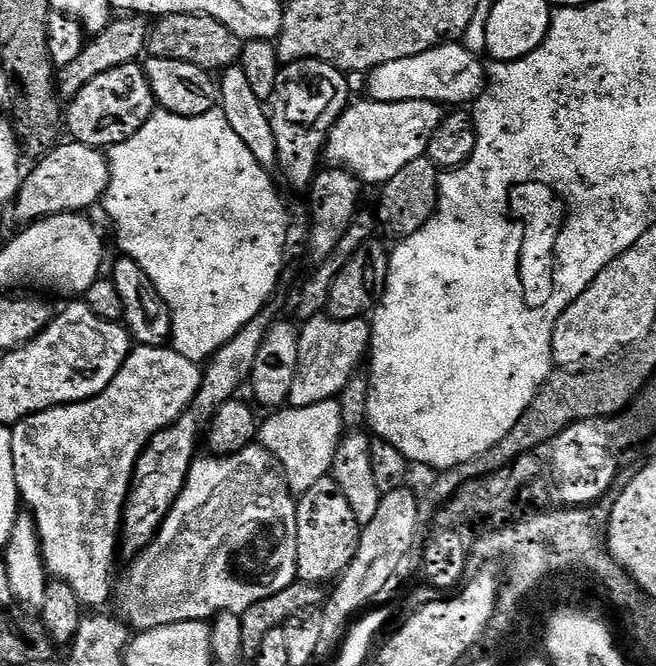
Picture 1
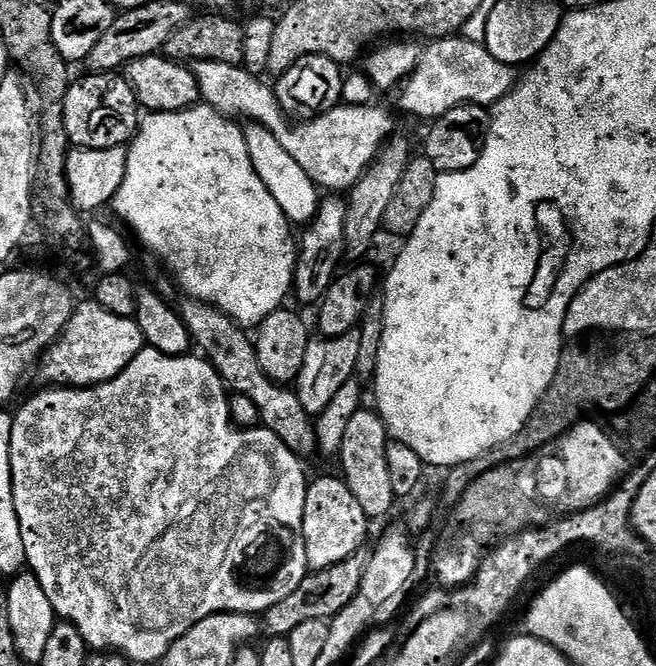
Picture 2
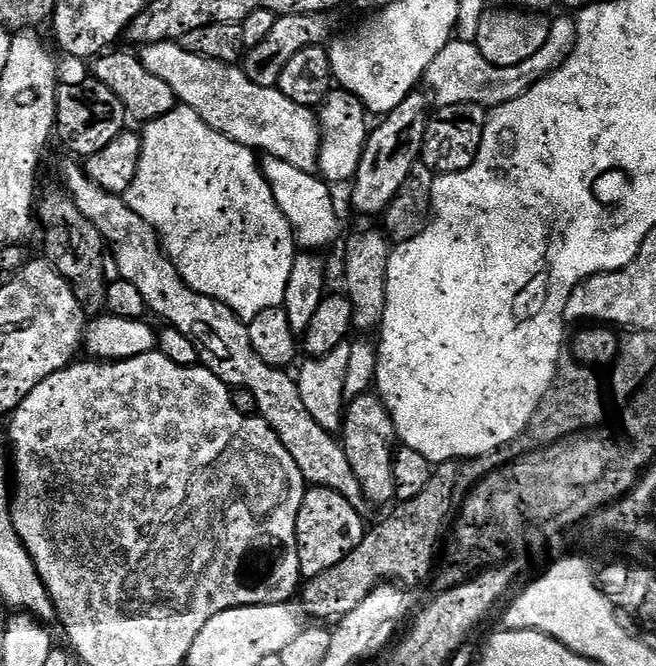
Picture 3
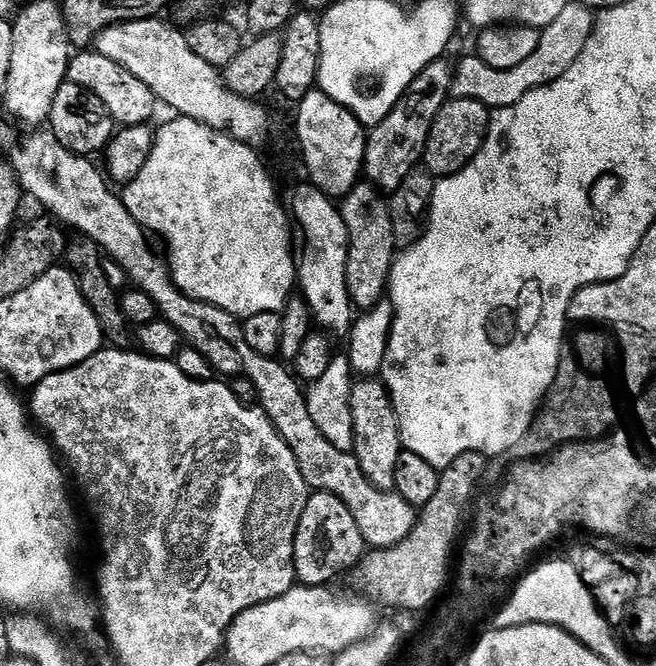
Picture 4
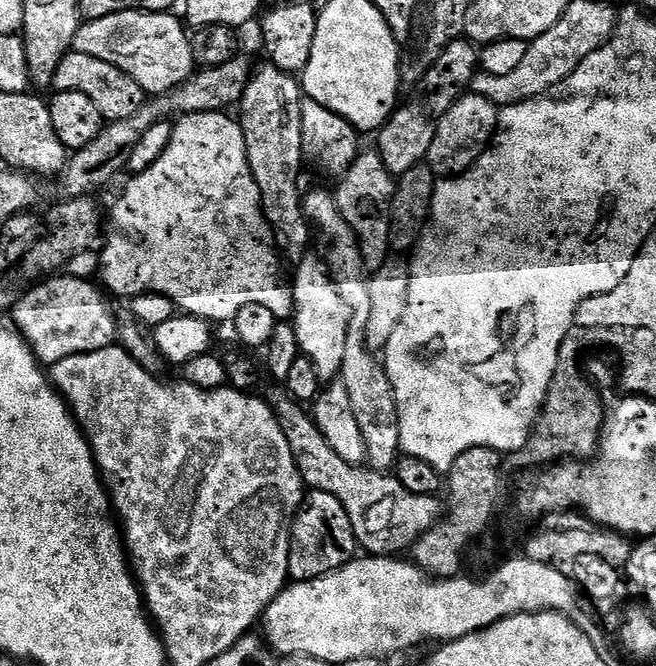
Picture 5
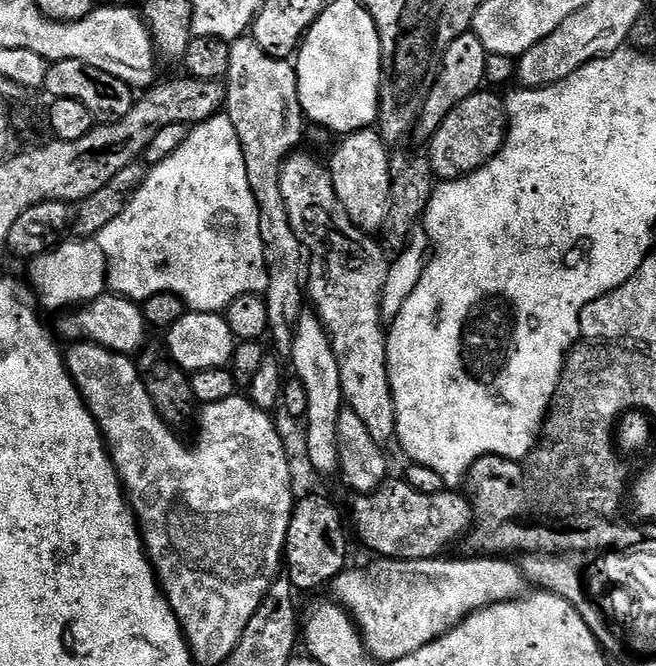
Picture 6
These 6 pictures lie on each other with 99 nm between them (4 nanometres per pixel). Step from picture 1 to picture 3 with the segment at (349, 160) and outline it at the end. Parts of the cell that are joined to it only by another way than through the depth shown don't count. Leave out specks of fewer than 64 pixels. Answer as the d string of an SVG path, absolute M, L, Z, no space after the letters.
M180 42L146 44L138 55L150 74L158 74L174 90L183 107L194 110L218 134L226 134L226 138L264 156L282 158L282 162L290 162L290 166L298 166L303 172L317 171L320 121L309 105L286 98L279 87L267 88L250 82L243 67L190 54Z

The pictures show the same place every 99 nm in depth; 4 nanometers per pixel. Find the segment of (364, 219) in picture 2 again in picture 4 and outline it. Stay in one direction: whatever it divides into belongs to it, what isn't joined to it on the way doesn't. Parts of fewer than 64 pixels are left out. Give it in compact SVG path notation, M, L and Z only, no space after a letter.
M441 58L430 62L410 82L410 86L402 94L402 98L382 122L378 122L367 133L367 144L365 146L365 160L363 175L367 183L375 185L381 193L391 194L406 182L406 178L421 163L426 142L430 138L430 126L434 118L438 118L438 110L448 103L452 90L452 74L454 71L453 61Z

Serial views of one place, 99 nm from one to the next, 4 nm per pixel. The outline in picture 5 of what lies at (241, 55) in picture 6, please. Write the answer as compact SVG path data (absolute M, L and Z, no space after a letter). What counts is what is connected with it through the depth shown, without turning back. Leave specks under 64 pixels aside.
M267 62L261 63L261 68L257 67L251 78L248 80L246 90L242 94L238 105L238 119L240 128L244 132L246 142L246 158L250 166L250 174L260 191L260 209L264 212L264 217L269 227L272 228L274 243L279 255L289 265L295 266L304 261L309 255L308 232L310 228L307 223L302 222L302 191L296 179L300 176L300 164L305 163L302 150L301 121L299 118L300 101L302 99L302 88L295 75L278 70L274 65Z

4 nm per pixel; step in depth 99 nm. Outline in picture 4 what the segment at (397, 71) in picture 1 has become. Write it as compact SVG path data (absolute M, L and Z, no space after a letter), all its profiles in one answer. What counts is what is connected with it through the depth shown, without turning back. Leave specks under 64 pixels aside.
M569 2L566 10L562 10L562 14L558 14L558 18L554 18L550 26L542 29L538 50L534 50L534 54L530 54L530 58L526 58L522 66L510 66L510 70L498 70L494 66L486 66L486 62L482 62L475 54L462 57L460 64L458 60L452 74L451 95L457 100L477 100L490 110L522 102L522 98L526 98L530 90L538 90L538 86L546 86L562 78L562 74L566 74L566 70L574 66L578 54L586 50L586 42L592 33L593 23L593 9L582 6L579 2Z

